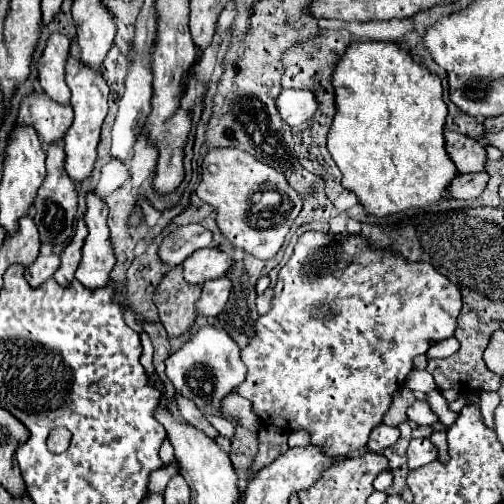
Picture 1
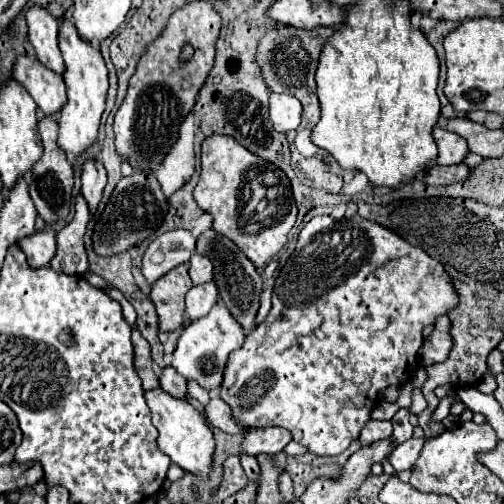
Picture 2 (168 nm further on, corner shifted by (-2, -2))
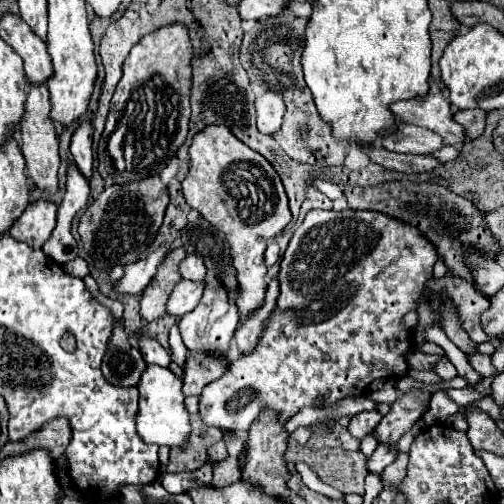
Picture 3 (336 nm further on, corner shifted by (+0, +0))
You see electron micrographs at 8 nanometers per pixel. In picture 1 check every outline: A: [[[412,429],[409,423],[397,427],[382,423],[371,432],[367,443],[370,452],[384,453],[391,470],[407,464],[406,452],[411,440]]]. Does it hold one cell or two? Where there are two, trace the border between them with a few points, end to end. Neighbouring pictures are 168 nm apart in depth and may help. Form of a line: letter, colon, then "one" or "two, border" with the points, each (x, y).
A: two, border (397, 427), (399, 432), (397, 440), (382, 452)

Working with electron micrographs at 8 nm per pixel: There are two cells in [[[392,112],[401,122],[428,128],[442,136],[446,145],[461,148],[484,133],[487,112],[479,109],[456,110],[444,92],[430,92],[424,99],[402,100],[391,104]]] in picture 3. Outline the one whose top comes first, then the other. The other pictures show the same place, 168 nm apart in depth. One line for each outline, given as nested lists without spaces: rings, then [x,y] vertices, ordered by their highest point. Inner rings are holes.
[[[430,92],[424,99],[402,100],[391,104],[401,122],[428,128],[442,136],[446,145],[461,148],[469,143],[465,128],[454,121],[456,109],[444,92]]]
[[[479,109],[456,110],[454,121],[465,128],[467,139],[475,140],[484,133],[486,128],[487,112]]]

